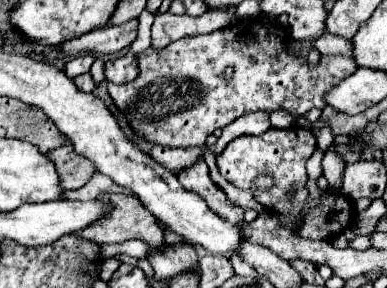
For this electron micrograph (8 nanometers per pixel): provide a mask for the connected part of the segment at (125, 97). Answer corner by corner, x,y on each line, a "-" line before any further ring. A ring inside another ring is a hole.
242,20
242,26
234,24
204,36
184,36
162,50
146,48
138,54
140,74
132,84
108,84
108,92
114,104
126,114
130,126
146,140
162,146
190,148
204,146
206,136
210,132
214,132
216,128
224,128
226,124
250,110
274,112
282,108
294,116
306,114
312,108
324,110
324,94
356,70
356,64
346,56
322,56
320,66
312,70
308,68
306,60
288,54
290,34
286,28
280,28
278,24
264,24
258,21
254,23
254,20
250,20
250,24
255,24
255,27
246,26
246,20
-
224,66
234,66
236,70
236,76
230,82
222,80

